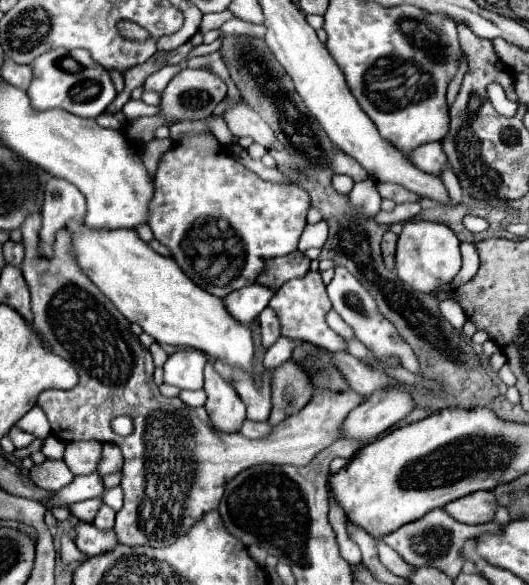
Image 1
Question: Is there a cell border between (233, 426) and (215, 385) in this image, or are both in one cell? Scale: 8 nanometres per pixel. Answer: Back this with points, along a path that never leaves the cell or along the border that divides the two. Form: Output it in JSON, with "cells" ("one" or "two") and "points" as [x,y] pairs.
{"cells":"one","points":[[225,404]]}

